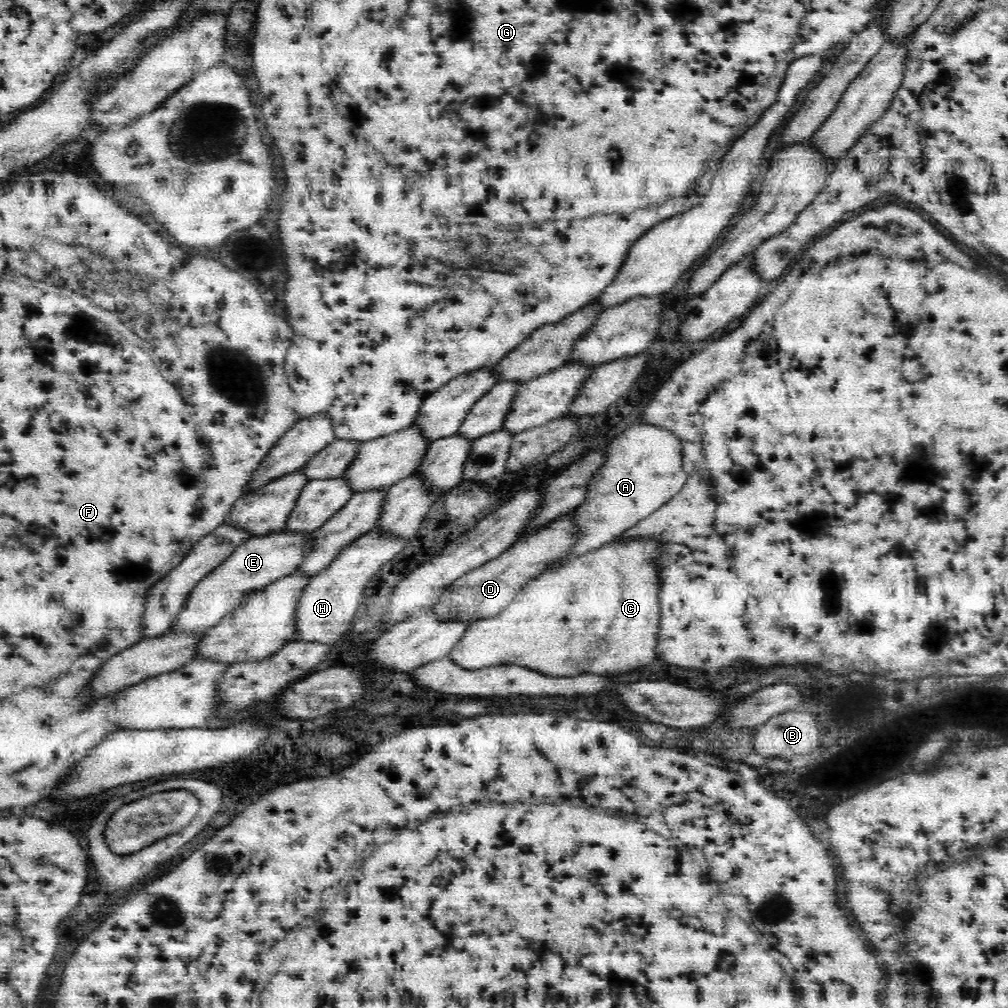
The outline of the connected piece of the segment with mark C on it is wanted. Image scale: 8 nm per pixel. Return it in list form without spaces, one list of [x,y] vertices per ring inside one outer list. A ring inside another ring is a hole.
[[[651,538],[615,539],[592,552],[586,552],[578,558],[568,560],[566,564],[562,564],[554,570],[544,571],[538,578],[523,584],[512,602],[498,616],[475,620],[464,631],[462,638],[447,656],[454,664],[462,666],[466,670],[478,670],[478,668],[498,666],[498,664],[518,664],[518,666],[534,668],[538,672],[546,672],[546,674],[554,674],[554,676],[564,672],[564,668],[572,668],[572,672],[596,672],[596,674],[626,674],[626,672],[644,668],[656,658],[654,648],[656,648],[656,642],[658,642],[658,614],[660,614],[660,608],[654,608],[658,604],[658,578],[656,578],[656,574],[658,574],[656,572],[658,553],[659,544]]]

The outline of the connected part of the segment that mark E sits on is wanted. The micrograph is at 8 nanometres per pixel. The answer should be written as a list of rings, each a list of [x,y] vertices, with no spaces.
[[[280,530],[245,540],[224,562],[196,584],[170,629],[175,632],[202,632],[214,627],[226,614],[234,612],[250,593],[294,574],[311,547],[312,533]]]

